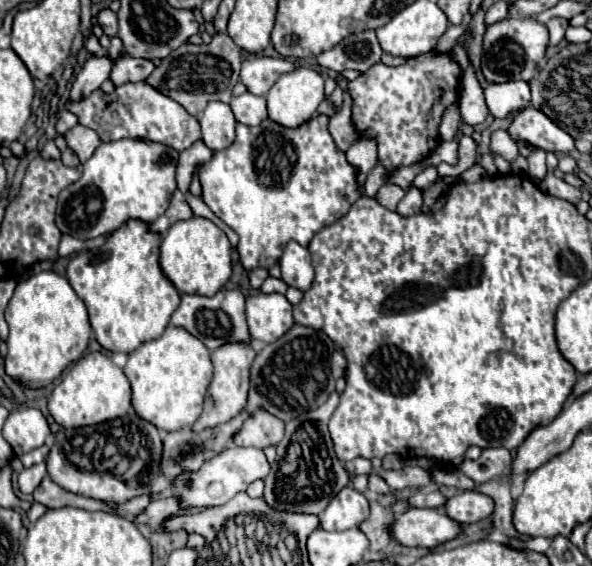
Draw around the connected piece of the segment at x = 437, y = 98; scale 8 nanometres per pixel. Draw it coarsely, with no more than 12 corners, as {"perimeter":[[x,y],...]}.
{"perimeter":[[428,51],[348,83],[352,123],[388,173],[440,145],[462,69]]}

